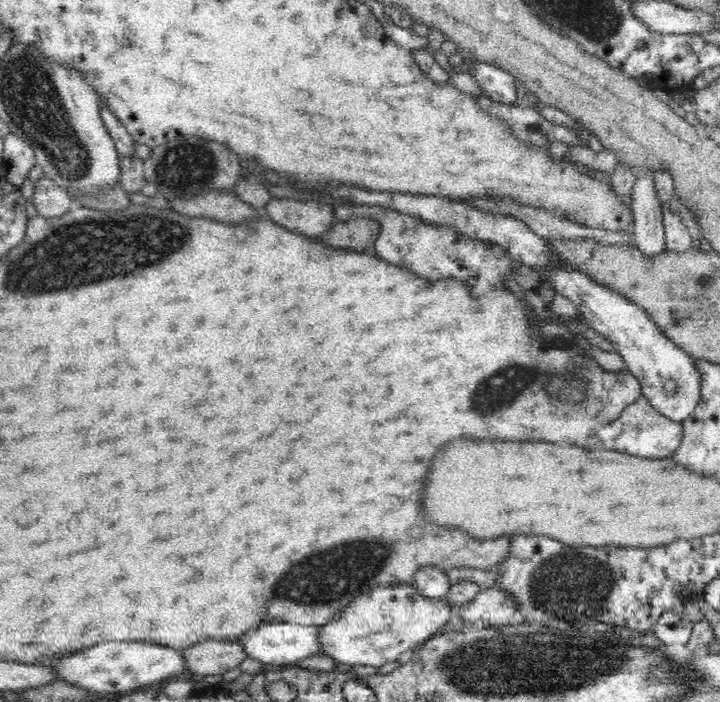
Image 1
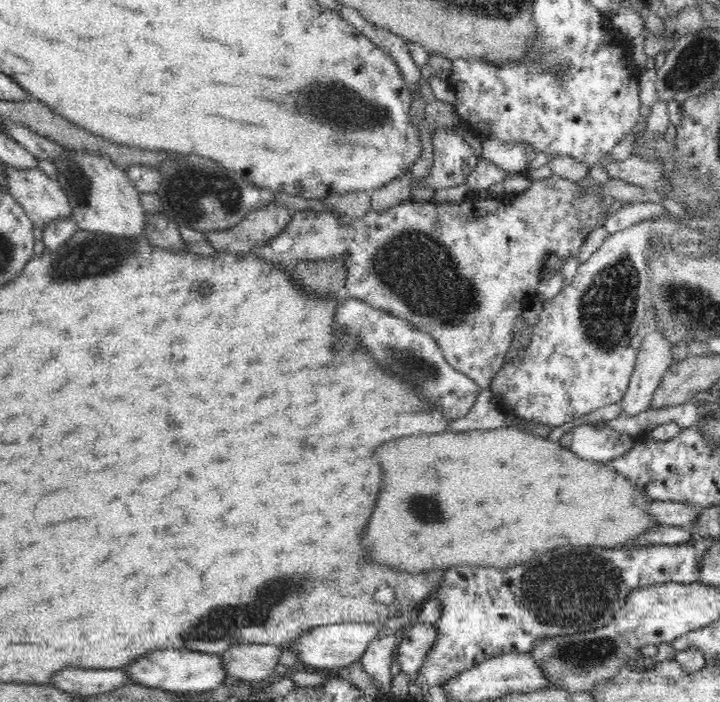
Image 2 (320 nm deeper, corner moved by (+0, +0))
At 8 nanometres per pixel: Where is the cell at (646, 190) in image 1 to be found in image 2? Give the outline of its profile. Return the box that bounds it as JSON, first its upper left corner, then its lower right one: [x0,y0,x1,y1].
[620,314,673,416]

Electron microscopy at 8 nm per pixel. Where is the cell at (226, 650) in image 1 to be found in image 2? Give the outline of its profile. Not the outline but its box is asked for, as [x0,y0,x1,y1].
[222,644,283,684]

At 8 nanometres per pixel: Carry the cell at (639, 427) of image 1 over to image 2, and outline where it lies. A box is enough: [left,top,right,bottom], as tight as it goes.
[559,422,649,463]

